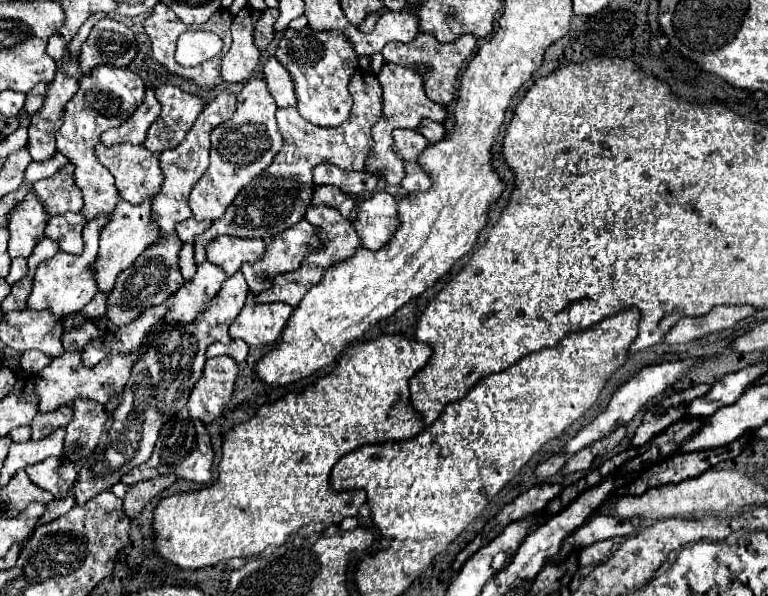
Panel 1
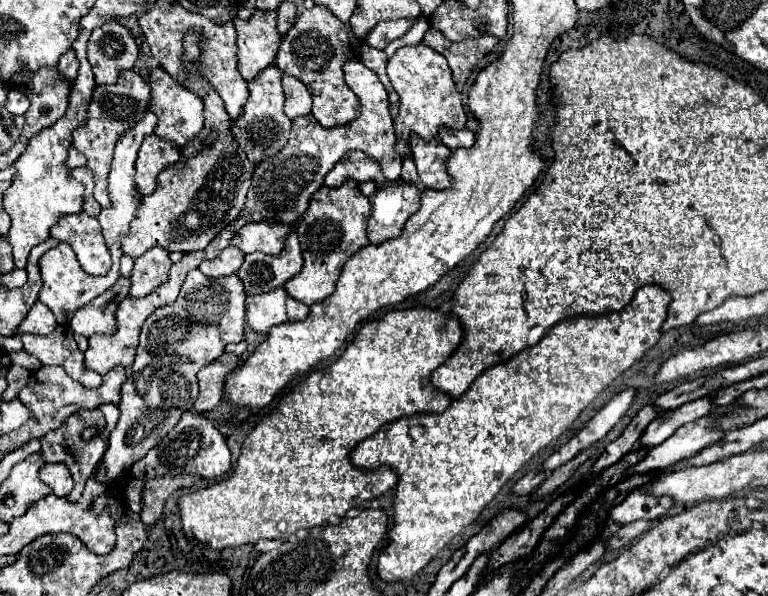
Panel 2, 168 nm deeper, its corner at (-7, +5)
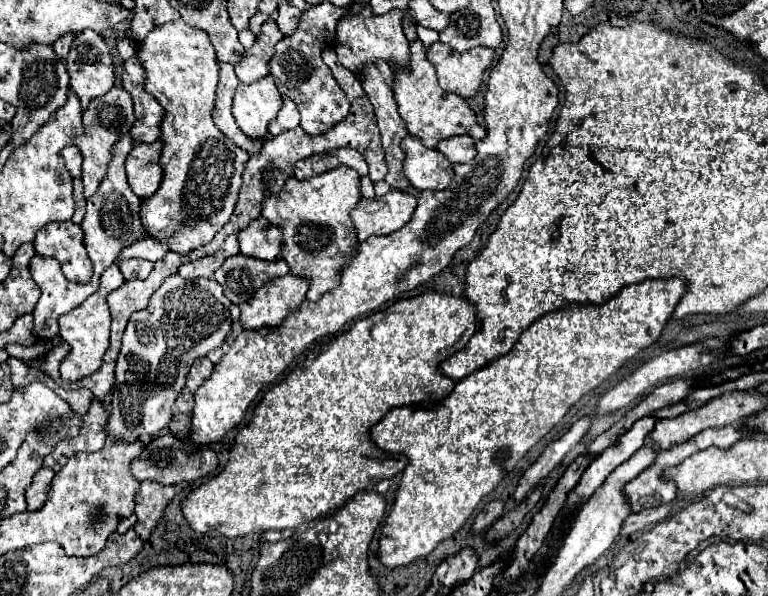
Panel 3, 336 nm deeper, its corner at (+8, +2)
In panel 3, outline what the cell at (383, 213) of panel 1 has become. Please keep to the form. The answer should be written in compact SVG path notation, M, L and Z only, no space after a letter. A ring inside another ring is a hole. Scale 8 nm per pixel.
M389 190L381 198L363 198L349 214L357 240L365 242L371 236L385 236L399 230L409 222L415 204L415 196L401 190Z

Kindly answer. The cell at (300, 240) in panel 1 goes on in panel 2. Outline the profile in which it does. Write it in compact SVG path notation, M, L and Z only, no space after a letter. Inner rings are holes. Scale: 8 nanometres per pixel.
M290 233L280 255L248 253L238 277L246 287L246 295L260 295L282 287L286 281L296 277L302 269L302 253L296 233Z

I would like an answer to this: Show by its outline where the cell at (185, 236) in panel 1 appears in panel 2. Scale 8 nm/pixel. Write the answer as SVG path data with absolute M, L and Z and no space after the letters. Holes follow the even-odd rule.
M188 31L182 39L182 61L188 73L182 87L196 93L204 101L204 129L192 139L192 143L180 149L182 159L158 175L158 189L152 195L142 197L136 219L130 223L130 233L122 239L124 255L132 255L134 259L152 247L164 247L166 251L180 253L204 249L216 233L220 233L220 229L230 225L240 215L246 201L254 165L248 157L244 157L244 153L240 153L240 149L236 149L236 141L232 141L232 119L224 109L224 101L194 69L202 55L200 43L202 35L198 31ZM210 133L216 133L218 137L212 145L206 145L204 139Z

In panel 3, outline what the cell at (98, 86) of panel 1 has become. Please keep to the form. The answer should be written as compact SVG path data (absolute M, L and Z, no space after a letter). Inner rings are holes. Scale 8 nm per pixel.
M113 86L107 94L99 96L99 98L93 98L89 102L89 108L83 112L83 128L85 132L73 140L73 146L79 148L81 156L83 156L83 166L81 166L81 182L83 182L83 188L85 188L85 198L91 198L97 188L99 188L99 182L103 180L105 172L107 172L107 164L111 160L111 146L117 142L117 138L125 132L131 130L135 122L135 116L133 116L133 102L131 102L131 96L129 92L125 92L125 88L119 88L119 86Z

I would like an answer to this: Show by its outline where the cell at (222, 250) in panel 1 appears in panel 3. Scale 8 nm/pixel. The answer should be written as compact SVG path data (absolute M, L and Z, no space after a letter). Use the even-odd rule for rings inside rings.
M263 216L253 220L247 228L237 234L241 254L259 260L281 258L281 230L273 228Z

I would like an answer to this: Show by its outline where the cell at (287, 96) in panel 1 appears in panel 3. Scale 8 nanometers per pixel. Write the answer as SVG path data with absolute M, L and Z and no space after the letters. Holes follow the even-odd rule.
M289 98L283 100L283 108L281 108L281 114L277 116L277 122L273 126L269 126L269 134L275 136L275 134L281 134L285 130L291 130L291 128L297 128L299 126L299 112L297 112L297 104Z

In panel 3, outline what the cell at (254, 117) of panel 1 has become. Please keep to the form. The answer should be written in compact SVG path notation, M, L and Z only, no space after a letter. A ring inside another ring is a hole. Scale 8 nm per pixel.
M263 76L253 84L239 84L233 98L233 116L237 126L251 140L267 140L269 124L277 118L283 98L273 76Z

